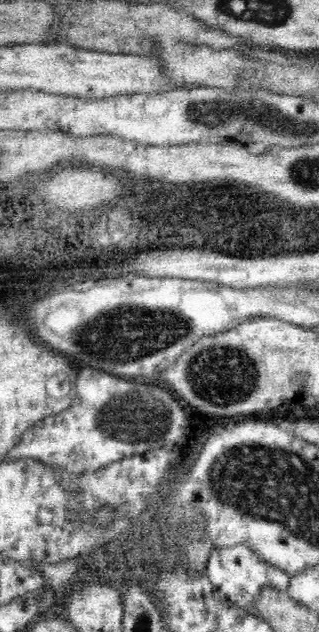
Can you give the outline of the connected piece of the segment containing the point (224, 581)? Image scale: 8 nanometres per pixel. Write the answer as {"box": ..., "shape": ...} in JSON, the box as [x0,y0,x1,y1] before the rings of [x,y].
{"box":[206,542,292,610],"shape":[[[242,542],[242,544],[234,544],[230,548],[216,547],[211,550],[211,555],[206,564],[208,576],[213,581],[218,597],[229,597],[236,604],[249,610],[249,605],[262,585],[273,585],[274,588],[287,589],[292,576],[283,568],[276,564],[272,566],[268,560],[264,560],[262,556],[258,556],[257,549],[252,548],[252,544]]]}

